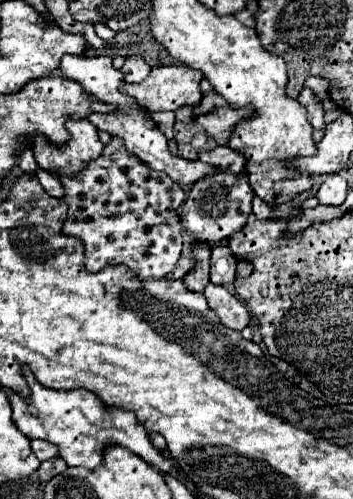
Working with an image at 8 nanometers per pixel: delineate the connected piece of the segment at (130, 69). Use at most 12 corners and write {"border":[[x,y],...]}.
{"border":[[129,56],[121,68],[125,80],[145,80],[151,66]]}

